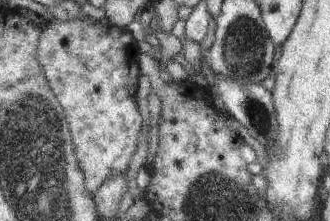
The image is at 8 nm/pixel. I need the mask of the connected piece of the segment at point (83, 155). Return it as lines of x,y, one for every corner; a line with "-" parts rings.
86,16
60,21
60,24
49,26
40,38
38,60
44,66
46,78
49,78
54,94
57,94
58,100
64,105
71,124
78,158
86,174
88,190
95,197
108,178
112,178
118,172
120,174
130,172
134,154
140,148
145,122
136,99
140,76
142,76
142,66
140,66
142,50
138,46
138,41
128,27
114,26
110,20
92,22

